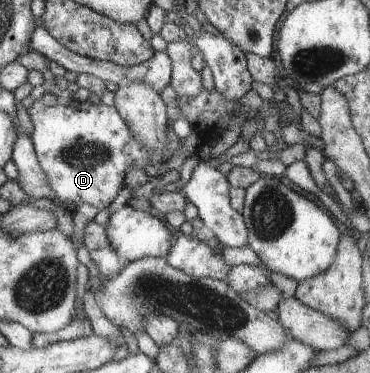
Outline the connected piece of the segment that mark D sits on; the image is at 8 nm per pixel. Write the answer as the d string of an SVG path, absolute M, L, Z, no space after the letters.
M95 99L75 100L75 104L49 107L42 100L35 100L27 110L27 116L33 122L30 139L38 163L57 199L73 210L89 204L99 212L103 211L125 187L127 169L143 170L146 165L159 168L183 146L182 140L169 135L169 140L167 138L159 149L149 149L133 139L133 129L114 106L109 107Z

